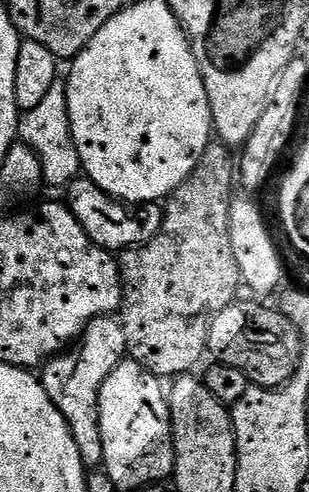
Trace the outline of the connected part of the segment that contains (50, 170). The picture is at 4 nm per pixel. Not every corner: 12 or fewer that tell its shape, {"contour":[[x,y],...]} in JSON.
{"contour":[[63,80],[21,116],[45,186],[81,176]]}

